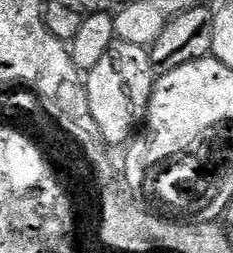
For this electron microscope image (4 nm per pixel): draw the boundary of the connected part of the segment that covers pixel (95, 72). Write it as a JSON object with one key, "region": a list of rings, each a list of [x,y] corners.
{"region":[[[117,40],[109,47],[107,54],[103,54],[103,58],[99,58],[99,62],[95,62],[95,66],[88,69],[86,76],[89,77],[85,80],[83,96],[90,100],[91,114],[95,116],[95,120],[99,124],[99,130],[105,136],[106,143],[109,146],[121,143],[124,145],[134,135],[133,127],[136,124],[138,127],[142,123],[145,107],[149,104],[149,99],[153,93],[155,73],[153,64],[149,61],[148,51],[142,45],[128,44],[122,40]]]}

